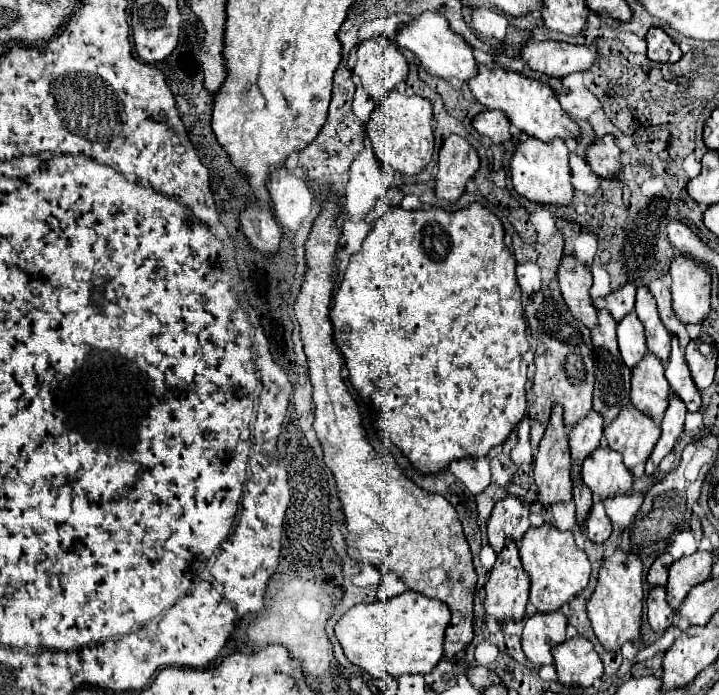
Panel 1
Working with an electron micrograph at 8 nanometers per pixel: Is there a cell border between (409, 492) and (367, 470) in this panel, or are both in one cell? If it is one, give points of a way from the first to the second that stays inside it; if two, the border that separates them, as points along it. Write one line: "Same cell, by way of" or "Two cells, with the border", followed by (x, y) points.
Same cell, by way of (390, 481)

